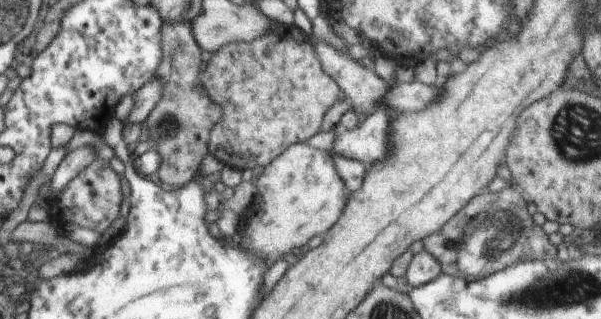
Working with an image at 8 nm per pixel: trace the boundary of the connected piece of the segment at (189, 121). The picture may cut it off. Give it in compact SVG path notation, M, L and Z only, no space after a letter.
M166 21L161 31L161 48L162 58L152 80L158 79L162 92L143 125L148 140L155 145L153 150L160 155L160 167L155 171L154 179L170 187L182 187L192 179L200 160L206 155L210 129L222 119L222 109L210 101L208 93L200 85L198 67L203 56L194 41L190 24Z

